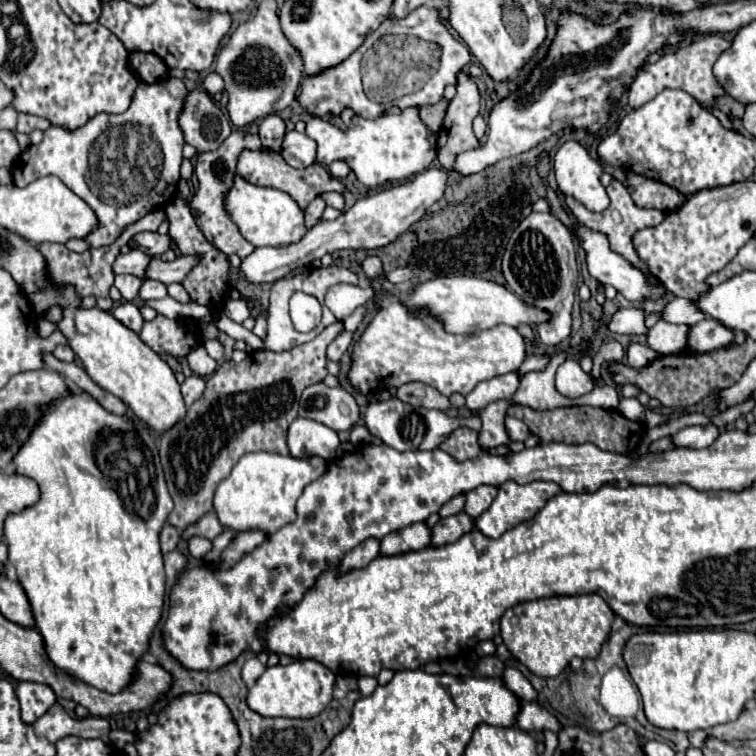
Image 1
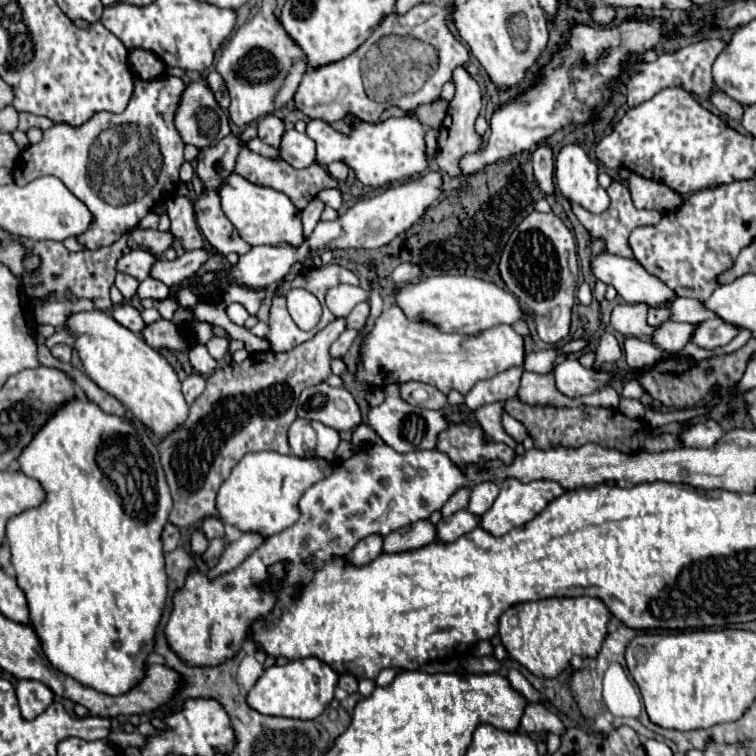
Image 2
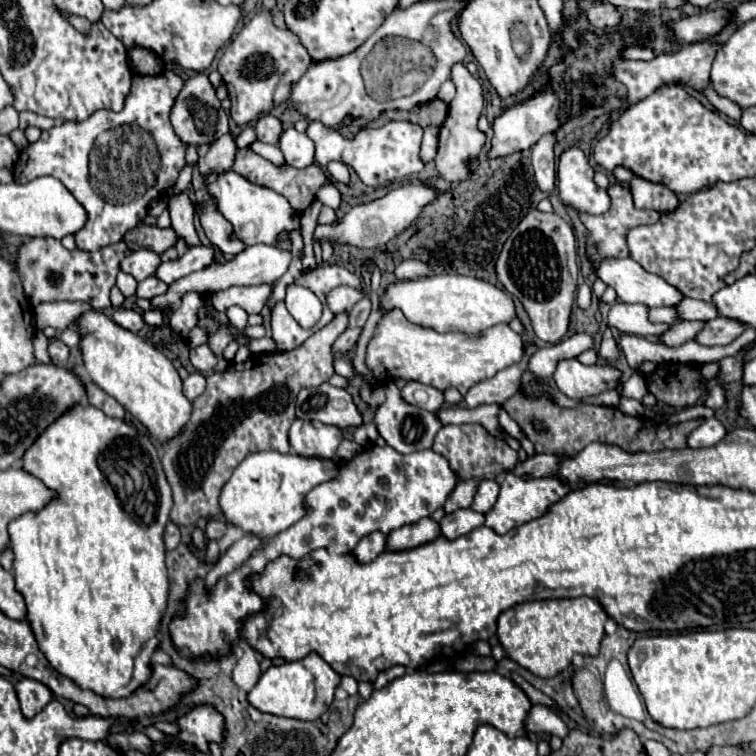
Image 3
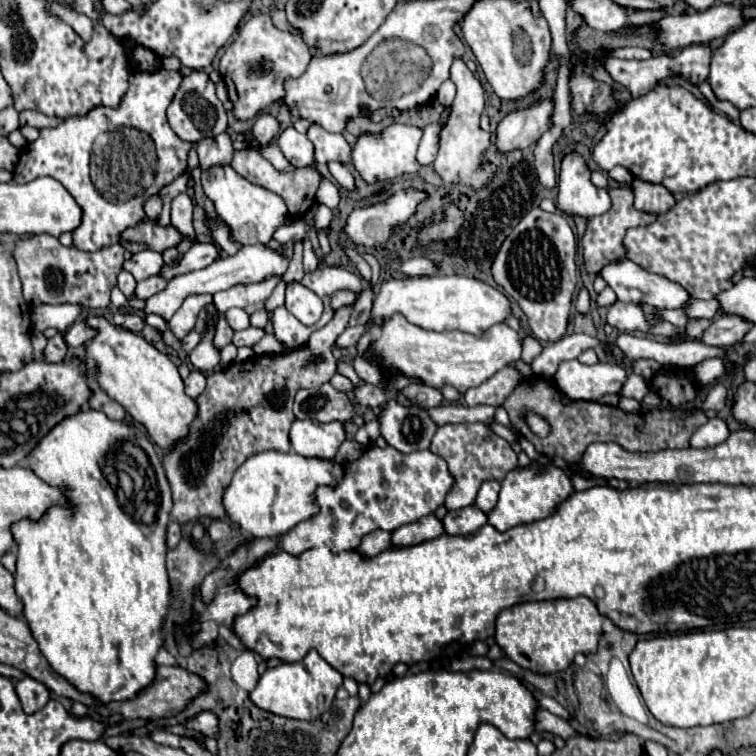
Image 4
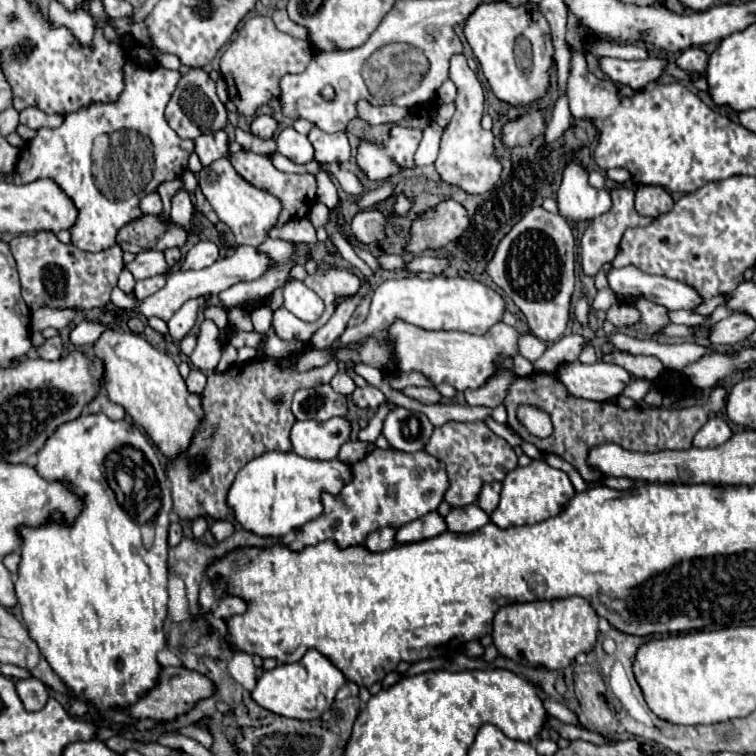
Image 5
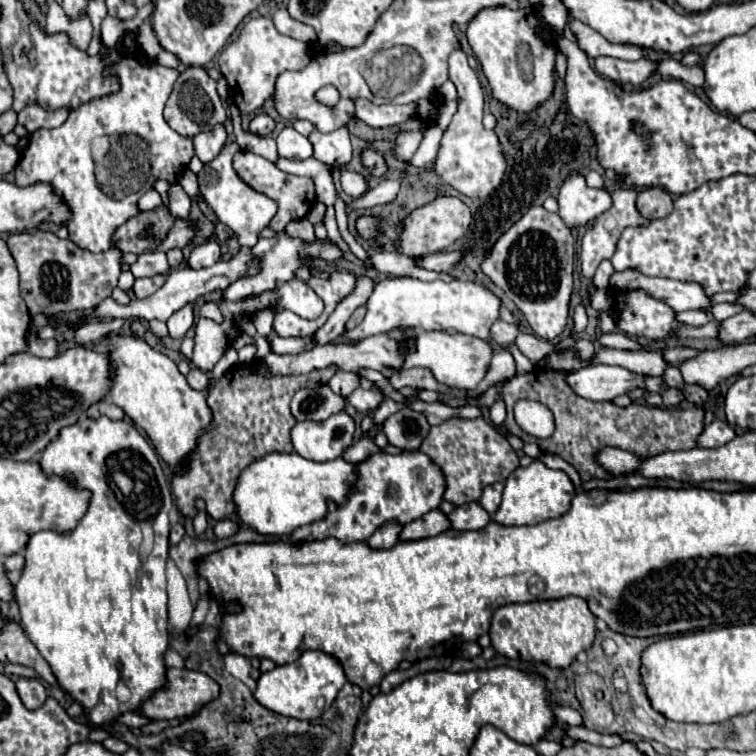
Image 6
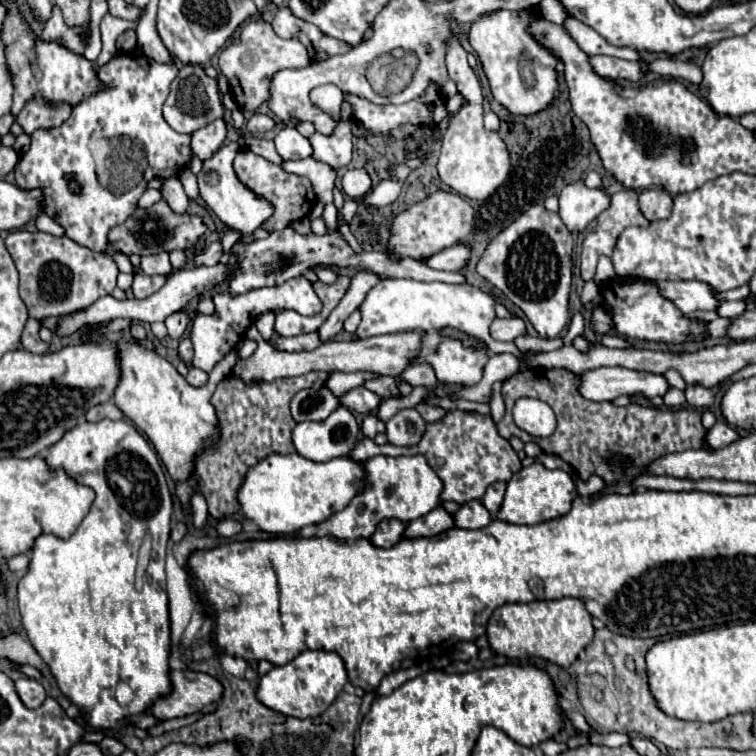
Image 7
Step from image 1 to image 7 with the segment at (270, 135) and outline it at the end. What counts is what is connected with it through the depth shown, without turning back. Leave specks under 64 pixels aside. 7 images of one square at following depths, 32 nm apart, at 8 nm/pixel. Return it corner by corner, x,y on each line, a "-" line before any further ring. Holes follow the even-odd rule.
254,114
248,122
246,122
246,132
252,136
262,136
266,132
270,132
274,128
274,120
266,114

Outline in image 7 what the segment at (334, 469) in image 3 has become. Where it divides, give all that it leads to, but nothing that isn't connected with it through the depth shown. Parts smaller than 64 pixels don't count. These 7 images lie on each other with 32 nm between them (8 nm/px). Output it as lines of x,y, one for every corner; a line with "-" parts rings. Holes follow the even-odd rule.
270,454
248,470
238,492
242,512
254,520
260,530
270,534
296,534
304,526
320,524
340,512
350,500
368,488
362,462
350,458
332,458
328,462
312,462
300,454

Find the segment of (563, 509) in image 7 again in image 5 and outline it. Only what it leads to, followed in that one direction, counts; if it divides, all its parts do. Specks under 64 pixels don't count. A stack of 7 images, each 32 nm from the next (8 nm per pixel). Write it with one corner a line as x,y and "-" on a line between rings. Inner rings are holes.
532,460
530,466
526,468
516,468
508,472
508,476
502,482
502,494
500,494
500,504
498,508
490,514
490,520
500,526
500,528
510,528
510,526
522,526
522,524
536,524
542,520
548,520
552,516
558,516
564,506
570,502
574,496
574,486
566,472
550,468
542,460

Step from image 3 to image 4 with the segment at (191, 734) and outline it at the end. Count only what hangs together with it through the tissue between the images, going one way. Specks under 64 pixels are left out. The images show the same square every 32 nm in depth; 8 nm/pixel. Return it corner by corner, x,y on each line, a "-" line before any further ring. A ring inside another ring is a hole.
200,712
196,718
186,722
188,728
194,728
206,736
216,736
216,716
212,712

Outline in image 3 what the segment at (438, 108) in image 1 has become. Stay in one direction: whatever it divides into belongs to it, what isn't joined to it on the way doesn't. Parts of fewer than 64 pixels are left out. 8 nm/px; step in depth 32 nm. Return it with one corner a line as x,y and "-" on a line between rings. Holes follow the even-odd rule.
436,98
428,104
422,104
422,106
414,108
410,114
404,114
404,116
410,116
408,118
410,122
416,122
422,128
426,128
426,126
440,126
446,118
446,112
448,112
448,106
442,100

